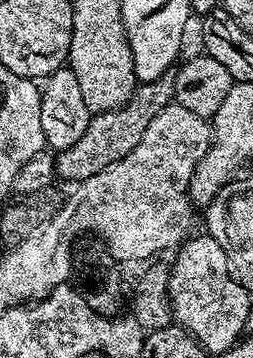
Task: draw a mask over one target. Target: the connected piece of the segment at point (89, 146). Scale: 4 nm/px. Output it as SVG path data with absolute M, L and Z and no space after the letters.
M167 74L156 78L151 84L139 83L128 103L112 111L95 113L90 119L88 129L84 130L83 137L75 145L55 155L55 175L61 181L68 181L68 184L87 181L112 162L118 162L124 155L132 154L132 150L136 150L136 145L140 143L140 138L144 138L144 130L148 130L148 122L152 122L152 118L156 118L156 114L160 114L164 106L173 103L173 75Z

